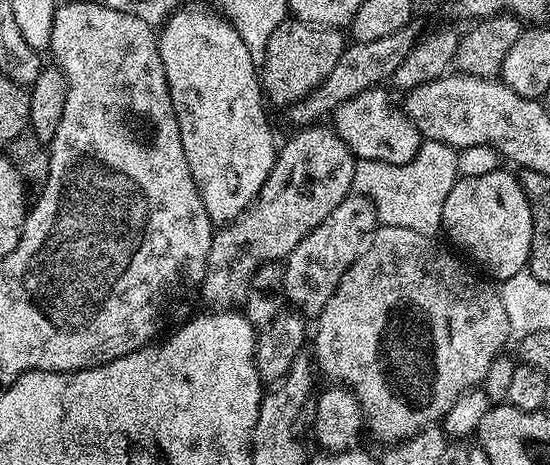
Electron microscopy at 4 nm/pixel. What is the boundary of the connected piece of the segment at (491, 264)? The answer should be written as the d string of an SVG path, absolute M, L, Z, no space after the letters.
M505 171L457 179L455 186L451 186L451 194L447 194L447 202L443 202L441 223L444 235L449 235L450 245L465 248L464 255L474 265L482 264L501 282L508 282L513 275L526 271L533 233L533 215L527 194L521 188L520 179Z

